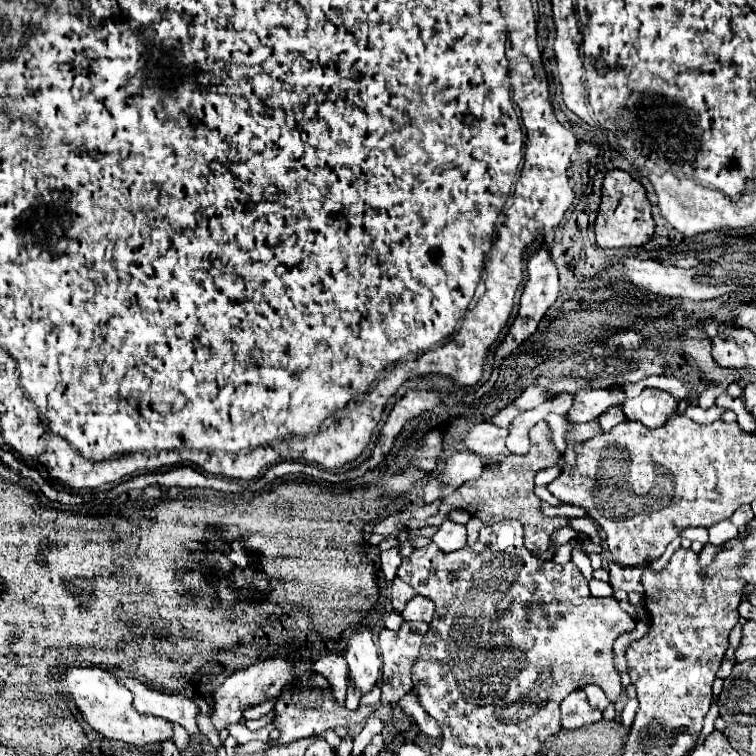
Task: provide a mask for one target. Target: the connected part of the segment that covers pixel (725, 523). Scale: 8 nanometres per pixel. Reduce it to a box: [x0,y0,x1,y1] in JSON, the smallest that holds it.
[708,520,738,544]

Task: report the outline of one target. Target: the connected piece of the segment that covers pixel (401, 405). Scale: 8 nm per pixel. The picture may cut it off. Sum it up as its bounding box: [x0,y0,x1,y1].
[378,390,440,454]

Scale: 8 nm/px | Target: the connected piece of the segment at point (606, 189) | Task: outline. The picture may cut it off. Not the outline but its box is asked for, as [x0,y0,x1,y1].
[596,170,654,248]

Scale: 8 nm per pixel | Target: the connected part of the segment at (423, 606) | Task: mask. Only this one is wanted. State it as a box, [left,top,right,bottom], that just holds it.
[402,596,434,622]

